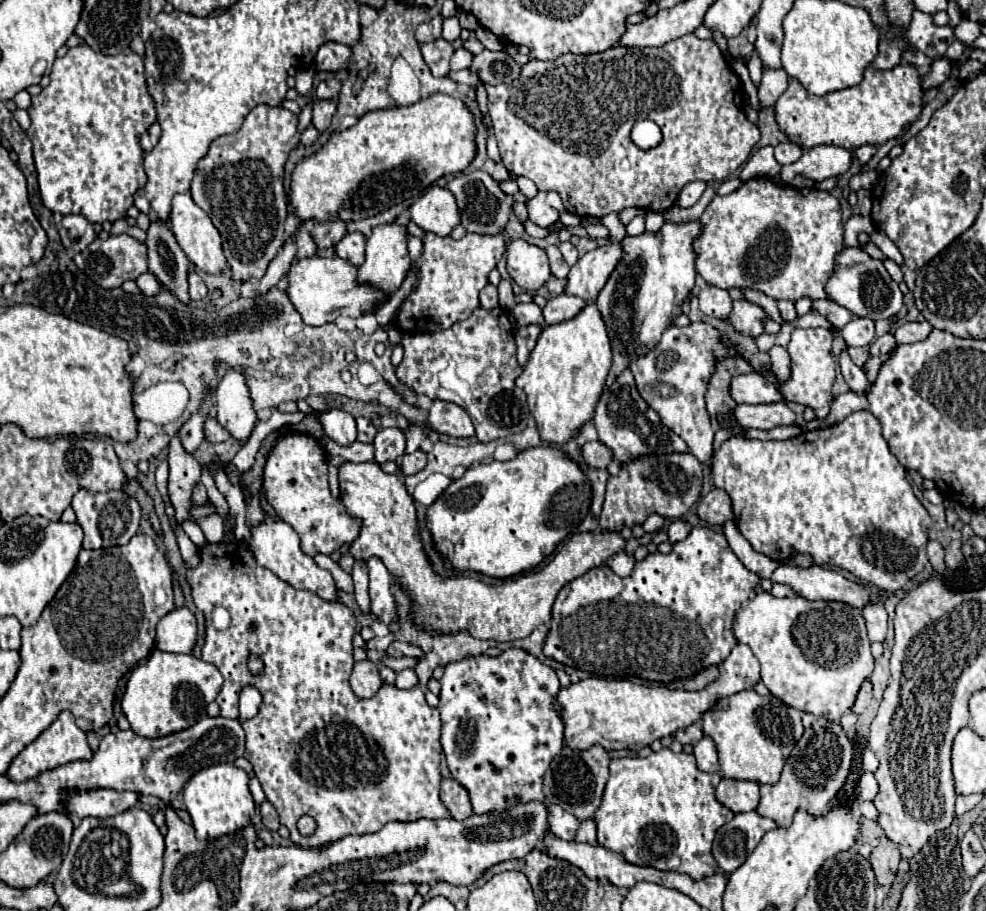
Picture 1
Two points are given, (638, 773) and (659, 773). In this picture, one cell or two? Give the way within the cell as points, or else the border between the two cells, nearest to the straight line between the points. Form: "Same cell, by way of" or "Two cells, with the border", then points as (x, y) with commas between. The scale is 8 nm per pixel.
Same cell, by way of (648, 776)

